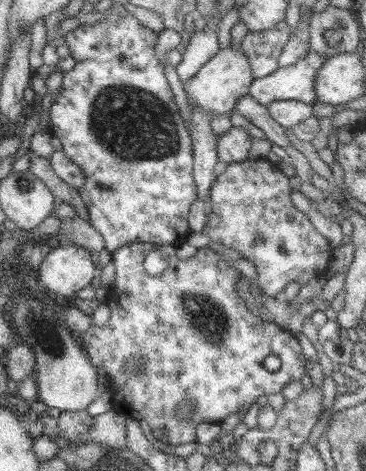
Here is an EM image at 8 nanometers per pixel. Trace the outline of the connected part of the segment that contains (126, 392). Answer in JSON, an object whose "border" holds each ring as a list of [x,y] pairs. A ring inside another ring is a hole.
{"border":[[[128,243],[123,247],[116,249],[111,255],[110,264],[114,265],[114,282],[110,285],[110,288],[105,294],[104,304],[110,309],[110,317],[106,320],[104,327],[89,327],[82,333],[80,343],[83,350],[88,357],[88,361],[95,366],[99,366],[104,370],[106,380],[108,381],[108,390],[111,392],[111,409],[123,416],[132,415],[136,420],[140,419],[144,421],[152,431],[153,437],[160,440],[164,444],[172,444],[176,446],[178,444],[188,444],[189,442],[195,442],[195,426],[204,422],[219,424],[228,414],[237,413],[239,410],[246,410],[252,404],[254,404],[258,396],[266,396],[267,394],[278,394],[288,384],[288,382],[296,382],[302,378],[304,374],[304,357],[296,337],[294,337],[288,330],[276,326],[274,323],[261,320],[251,314],[246,308],[244,301],[238,296],[236,292],[236,282],[240,279],[240,274],[230,268],[224,260],[220,260],[216,256],[215,252],[211,249],[197,249],[196,252],[188,258],[180,259],[172,252],[168,252],[168,266],[166,272],[157,274],[156,276],[148,276],[144,272],[142,266],[144,255],[146,255],[148,249],[150,249],[147,243]],[[266,356],[276,356],[280,360],[280,367],[278,370],[268,372],[262,362]],[[124,361],[132,361],[136,363],[132,372],[122,372],[122,365]],[[178,403],[188,403],[190,412],[188,412],[188,418],[178,418],[176,416],[176,405]]]}

